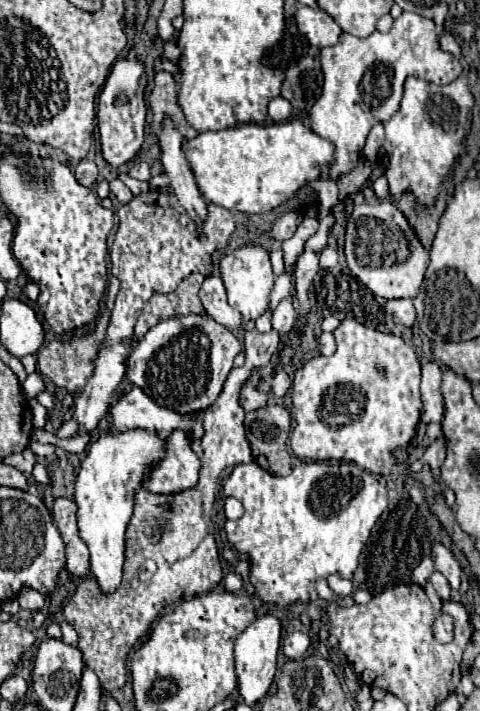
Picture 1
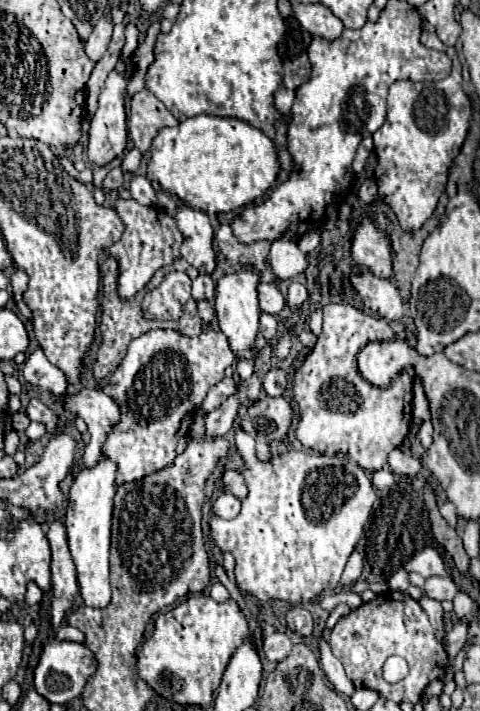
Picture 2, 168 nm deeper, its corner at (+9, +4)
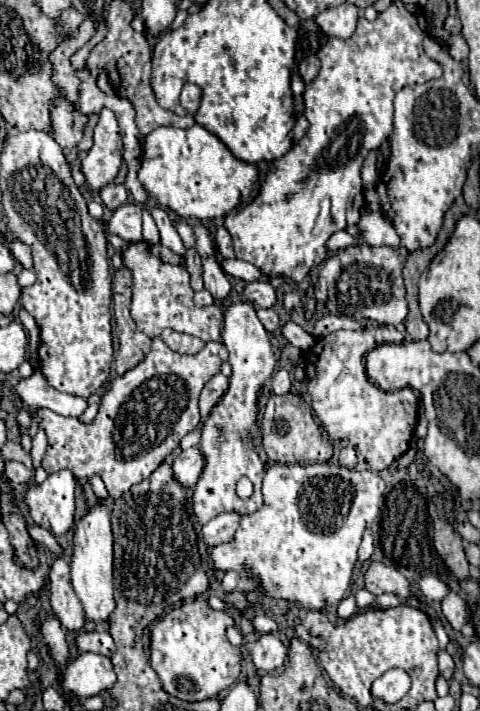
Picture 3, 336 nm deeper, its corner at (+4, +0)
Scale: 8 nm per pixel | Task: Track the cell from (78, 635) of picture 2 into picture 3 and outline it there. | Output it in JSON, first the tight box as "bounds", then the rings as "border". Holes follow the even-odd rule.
{"bounds":[77,631,115,657],"border":[[[93,631],[93,633],[77,633],[79,651],[93,651],[99,655],[111,657],[115,653],[115,643],[107,631]]]}

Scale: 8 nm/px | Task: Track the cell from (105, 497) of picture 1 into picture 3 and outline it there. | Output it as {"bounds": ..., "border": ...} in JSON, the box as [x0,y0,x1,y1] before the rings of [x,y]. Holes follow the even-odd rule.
{"bounds":[71,503,115,623],"border":[[[99,503],[91,507],[87,515],[75,523],[73,535],[73,559],[71,559],[71,585],[83,603],[85,619],[103,623],[115,609],[113,599],[113,535],[107,505]]]}

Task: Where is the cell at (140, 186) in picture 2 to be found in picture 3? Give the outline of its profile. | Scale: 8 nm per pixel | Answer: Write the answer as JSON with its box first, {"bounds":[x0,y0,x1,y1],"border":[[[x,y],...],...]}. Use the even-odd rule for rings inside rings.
{"bounds":[149,207,187,267],"border":[[[151,207],[149,213],[153,215],[153,219],[155,219],[157,227],[159,227],[159,233],[161,233],[161,245],[167,247],[167,249],[171,249],[175,255],[179,255],[179,257],[181,257],[181,267],[185,267],[183,257],[185,257],[185,251],[187,251],[187,249],[185,249],[185,245],[183,245],[179,233],[175,231],[175,227],[173,227],[173,223],[171,223],[167,211],[161,209],[161,207]]]}

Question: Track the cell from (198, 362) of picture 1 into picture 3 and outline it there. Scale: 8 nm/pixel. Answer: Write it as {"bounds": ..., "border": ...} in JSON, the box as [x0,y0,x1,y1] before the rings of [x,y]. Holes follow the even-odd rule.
{"bounds":[37,337,227,499],"border":[[[155,337],[147,357],[135,369],[111,381],[99,405],[99,413],[91,423],[81,423],[77,417],[63,417],[49,409],[37,411],[41,417],[41,429],[45,429],[49,439],[49,445],[43,457],[43,469],[47,473],[69,469],[75,475],[77,485],[83,485],[93,475],[99,475],[103,477],[107,491],[111,491],[111,497],[119,499],[135,483],[141,483],[143,479],[147,479],[163,463],[163,459],[179,445],[181,437],[185,437],[189,431],[193,431],[199,425],[199,419],[201,419],[199,405],[197,405],[199,393],[203,385],[213,375],[219,373],[223,361],[227,361],[227,349],[219,341],[207,343],[195,355],[179,355],[171,351],[159,337]]]}

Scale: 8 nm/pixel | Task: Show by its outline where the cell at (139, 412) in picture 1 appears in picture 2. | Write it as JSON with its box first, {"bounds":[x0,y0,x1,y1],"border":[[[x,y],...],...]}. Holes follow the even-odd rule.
{"bounds":[60,389,122,465],"border":[[[82,389],[74,397],[64,395],[64,401],[60,403],[68,411],[82,417],[88,425],[90,441],[84,449],[84,465],[94,465],[94,461],[98,461],[98,457],[102,455],[108,433],[114,425],[120,423],[122,411],[118,407],[118,401],[108,397],[102,389]]]}

